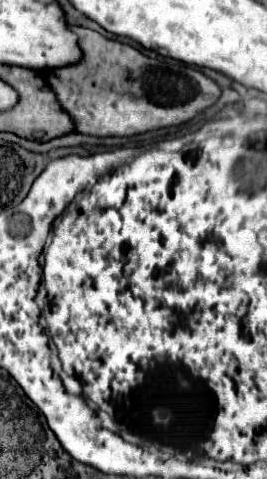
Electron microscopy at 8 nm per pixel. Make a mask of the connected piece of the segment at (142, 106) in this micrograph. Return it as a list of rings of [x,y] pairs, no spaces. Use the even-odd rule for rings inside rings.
[[[69,25],[77,35],[83,57],[59,69],[41,71],[69,113],[77,133],[97,137],[129,137],[161,127],[171,127],[193,119],[199,111],[213,105],[221,95],[215,81],[193,67],[159,57],[147,57],[131,45],[103,37],[97,31]]]

